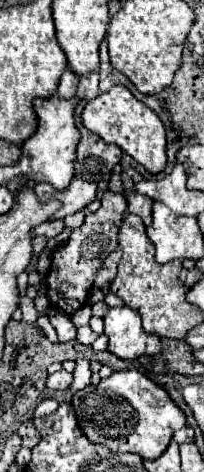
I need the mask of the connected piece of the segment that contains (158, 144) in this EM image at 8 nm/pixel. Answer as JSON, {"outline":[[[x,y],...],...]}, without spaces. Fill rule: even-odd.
{"outline":[[[113,85],[107,93],[91,99],[83,109],[83,125],[97,133],[105,143],[119,145],[137,163],[141,163],[149,173],[161,173],[167,163],[165,155],[165,127],[155,111],[145,103],[137,101],[125,85]]]}

